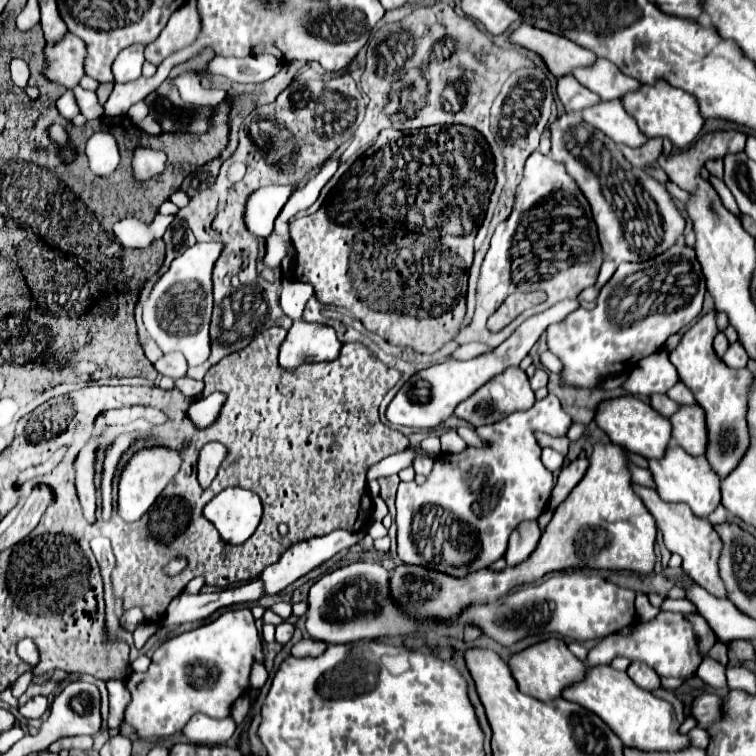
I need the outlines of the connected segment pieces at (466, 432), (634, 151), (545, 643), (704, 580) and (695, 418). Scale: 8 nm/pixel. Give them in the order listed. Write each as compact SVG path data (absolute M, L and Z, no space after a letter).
M462 426L462 428L458 428L456 432L460 434L460 438L462 438L468 446L482 446L482 440L478 438L478 434L474 432L472 426Z
M648 138L640 148L628 148L624 144L618 144L618 148L632 166L644 168L648 164L656 164L658 154L662 152L662 138Z
M548 638L542 640L538 644L532 644L528 648L524 648L522 652L516 652L510 656L508 666L512 670L512 676L516 676L518 688L520 692L538 698L538 700L554 700L562 694L562 690L578 680L584 678L586 674L586 666L584 662L580 662L564 644L562 638Z
M632 484L634 492L642 498L644 506L648 508L648 512L654 516L656 526L662 530L664 536L664 544L672 554L680 554L682 556L682 568L694 578L696 584L700 584L704 590L708 590L710 594L724 598L726 590L724 584L718 576L718 556L720 556L720 538L716 534L716 530L712 528L712 524L708 520L700 520L698 516L692 516L692 512L688 512L686 504L668 504L664 500L660 500L658 492L654 488L646 488L640 484Z
M698 404L678 406L676 416L670 416L668 420L672 424L672 442L692 456L704 456L708 444L704 410Z

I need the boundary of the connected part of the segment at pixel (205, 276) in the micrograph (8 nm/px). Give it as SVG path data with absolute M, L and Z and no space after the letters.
M196 242L192 248L188 248L182 256L172 260L168 272L156 282L146 306L144 306L144 324L148 334L156 340L162 352L178 350L186 356L188 366L200 366L210 356L210 316L212 316L212 268L216 260L220 258L220 252L224 250L224 244L220 242Z

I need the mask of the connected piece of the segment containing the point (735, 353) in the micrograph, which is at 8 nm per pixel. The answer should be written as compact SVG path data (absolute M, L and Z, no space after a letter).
M736 340L734 344L730 344L728 352L722 356L722 360L730 366L730 368L746 368L748 364L748 354L744 352L744 346Z

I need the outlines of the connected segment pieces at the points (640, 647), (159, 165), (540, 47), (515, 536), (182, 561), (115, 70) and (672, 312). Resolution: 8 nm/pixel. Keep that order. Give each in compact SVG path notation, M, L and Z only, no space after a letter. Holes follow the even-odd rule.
M660 610L656 618L648 620L648 622L636 622L632 626L630 634L616 634L612 632L612 636L604 636L590 652L588 652L588 666L598 666L598 664L610 664L614 660L614 656L624 656L628 660L638 660L648 664L650 668L656 670L658 676L672 676L672 678L682 678L688 680L696 674L700 662L702 662L702 654L698 648L698 640L696 634L692 630L692 624L686 620L684 614L680 612L666 612Z
M134 148L132 154L132 172L134 172L134 180L138 182L146 182L152 176L160 174L164 170L166 164L166 156L162 150L152 150L152 148Z
M520 24L520 28L510 32L510 42L538 54L546 68L558 78L570 74L578 66L588 66L594 62L594 54L564 36Z
M524 520L520 526L516 526L516 530L510 536L508 550L504 554L508 566L524 562L534 552L538 540L540 540L540 528L536 520Z
M178 556L178 558L170 560L170 562L164 566L164 574L168 574L168 576L176 576L176 574L180 574L186 566L188 566L186 558L184 558L184 556Z
M134 44L132 48L124 48L112 64L112 74L114 82L130 82L140 78L140 70L144 64L144 46Z
M682 240L676 246L668 248L668 252L652 260L638 264L632 262L620 264L614 276L600 290L594 310L578 308L572 314L568 314L562 322L548 326L548 348L564 364L562 382L576 388L594 388L604 374L632 370L644 356L658 352L670 334L680 332L700 314L704 292L706 292L706 282L704 274L700 272L700 264L696 262L696 252L694 248L684 246ZM622 302L626 304L626 308L620 306Z

